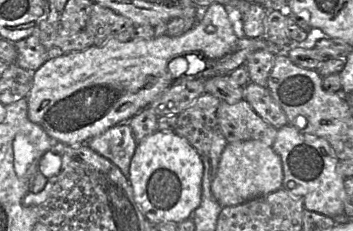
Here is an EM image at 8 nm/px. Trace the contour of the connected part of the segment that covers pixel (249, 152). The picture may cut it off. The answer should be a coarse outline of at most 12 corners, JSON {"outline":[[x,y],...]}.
{"outline":[[227,143],[211,192],[222,207],[283,188],[280,156]]}

